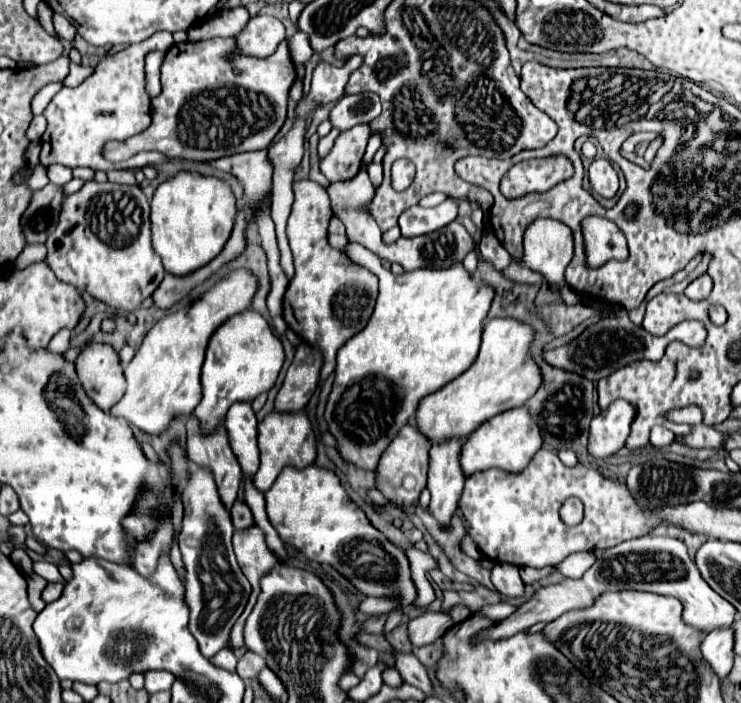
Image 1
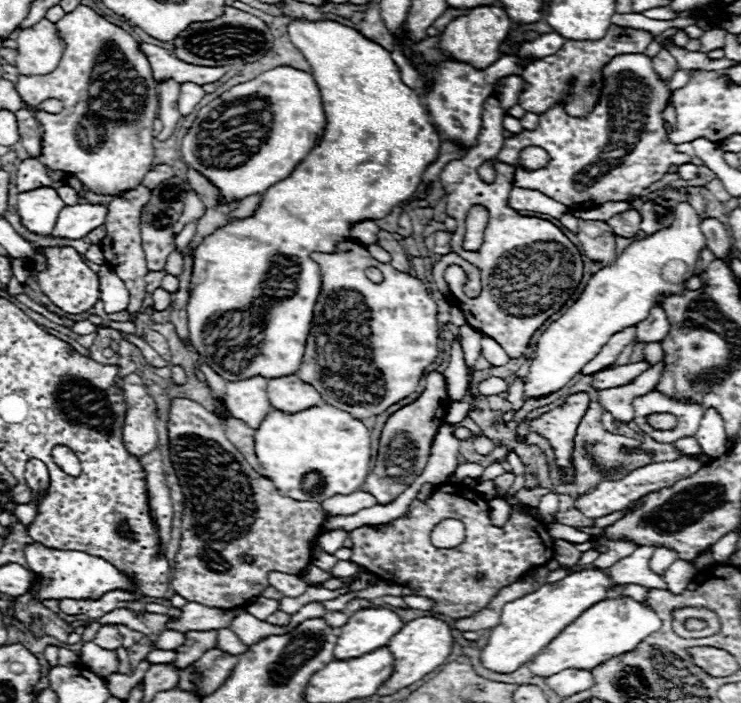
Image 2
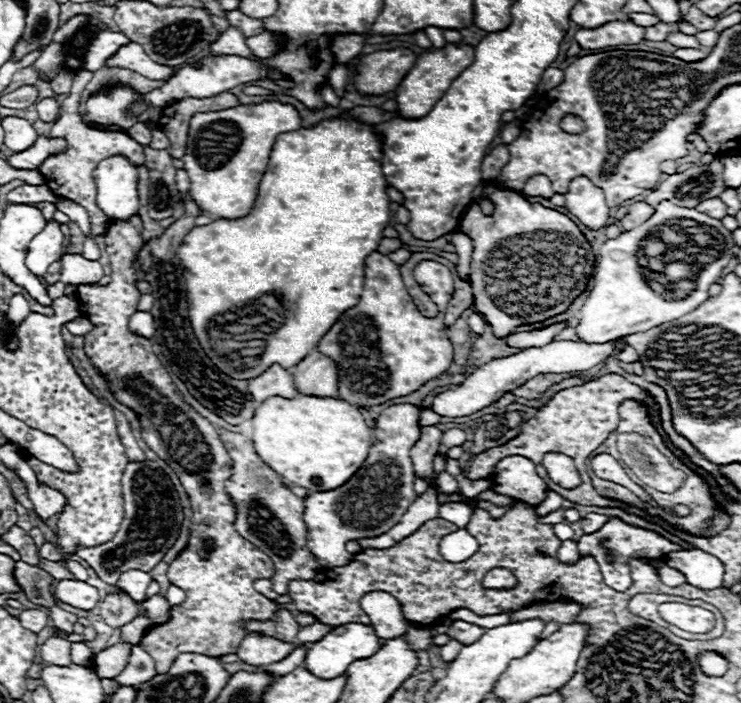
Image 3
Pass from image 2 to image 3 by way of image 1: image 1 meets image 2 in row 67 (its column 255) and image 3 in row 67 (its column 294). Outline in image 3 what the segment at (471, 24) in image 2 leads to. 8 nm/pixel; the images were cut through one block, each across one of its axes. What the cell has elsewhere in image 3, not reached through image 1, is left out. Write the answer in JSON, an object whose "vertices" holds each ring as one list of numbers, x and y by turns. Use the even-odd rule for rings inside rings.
{"vertices":[[446,44,436,52,422,54,394,92,398,116,406,120,416,120,420,116,426,116,434,108,434,104,444,96,444,92,452,86,452,82,472,64,472,60,474,60,474,48,460,44]]}

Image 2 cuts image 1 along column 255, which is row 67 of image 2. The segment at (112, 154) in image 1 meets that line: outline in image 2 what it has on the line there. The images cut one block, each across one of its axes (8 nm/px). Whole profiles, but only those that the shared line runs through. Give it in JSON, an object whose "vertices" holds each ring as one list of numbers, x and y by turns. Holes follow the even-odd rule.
{"vertices":[[84,4,64,14,64,18,56,22,56,28,66,42,66,50,58,68,46,76,20,76,16,82,18,94,32,108,48,98,56,98,64,104,64,110,60,114,48,112,34,114,44,128,40,142,42,146,40,162,52,170,76,174,80,182,84,182,98,194,114,194,114,192,122,194,126,190,132,190,142,182,144,174,150,170,154,160,152,122,158,112,158,92,156,80,150,70,150,62,140,52,140,44,126,30,98,16,92,8]]}

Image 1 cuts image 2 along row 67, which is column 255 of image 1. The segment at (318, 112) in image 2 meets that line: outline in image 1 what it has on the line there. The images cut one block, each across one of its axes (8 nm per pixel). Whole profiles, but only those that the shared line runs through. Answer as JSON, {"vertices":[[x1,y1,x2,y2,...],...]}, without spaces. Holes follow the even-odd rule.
{"vertices":[[236,270,228,278,218,282,212,290,208,290,188,310,178,310,170,316,164,316,160,322,156,322,150,328,150,332,144,336,144,340,142,340,140,348,136,350,134,358,130,360,130,364,124,368,124,376,126,376,128,386,126,386,124,396,110,408,110,414,126,418,128,424,140,428,146,434,160,434,160,432,168,430,172,420,176,420,180,416,182,418,190,416,190,412,202,400,200,368,202,368,204,350,206,350,206,344,208,344,212,332,218,328,218,324,222,324,230,316,238,314,238,312,244,312,250,306,250,300,254,296,254,292,256,292,256,278,248,270]]}

